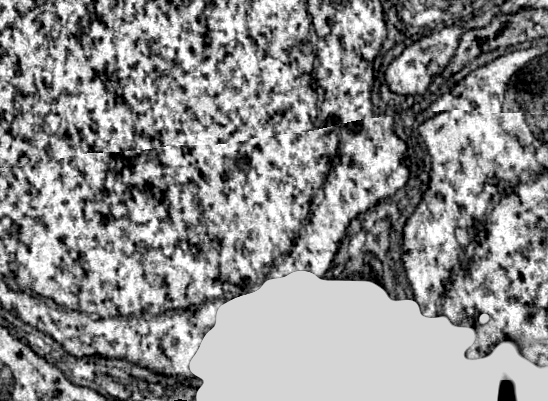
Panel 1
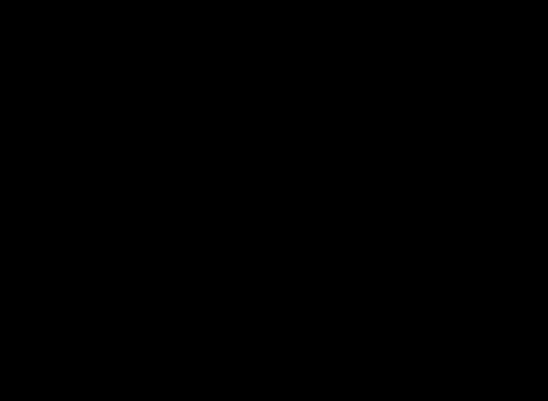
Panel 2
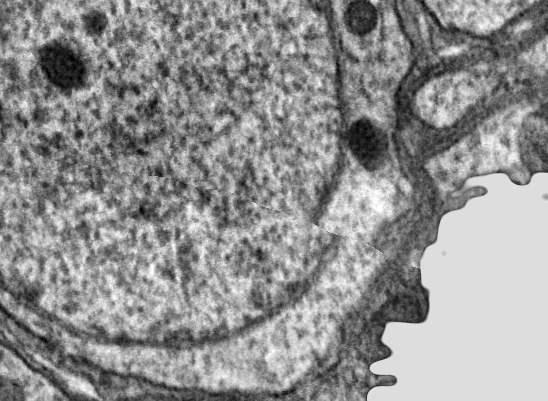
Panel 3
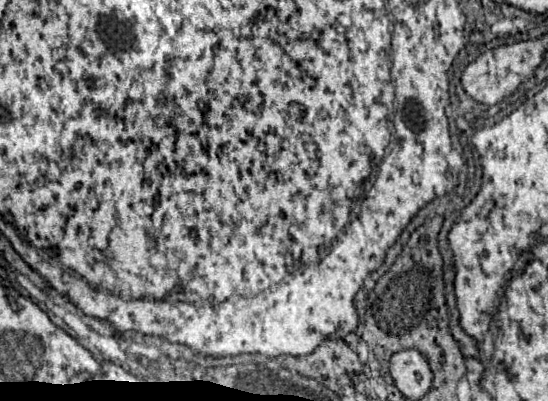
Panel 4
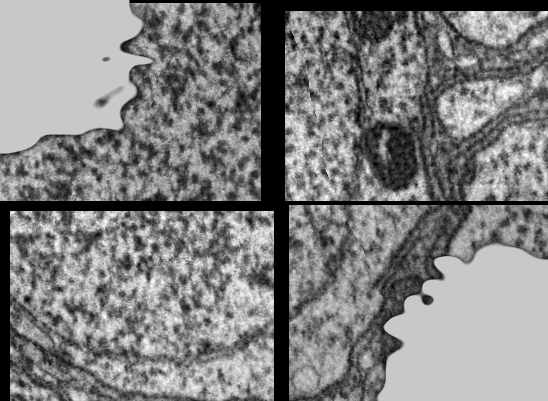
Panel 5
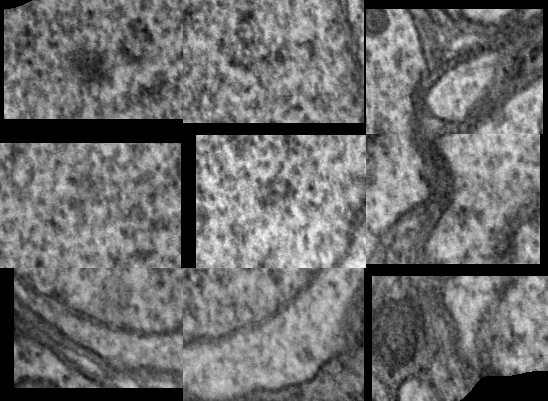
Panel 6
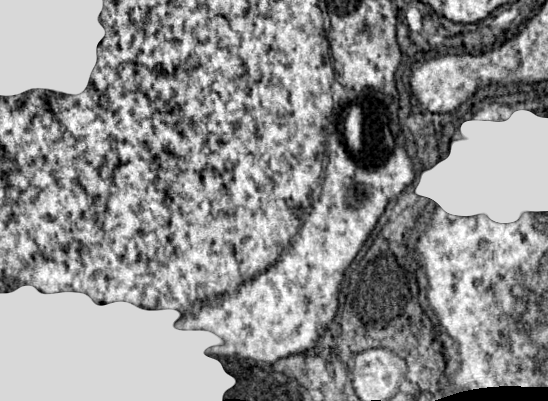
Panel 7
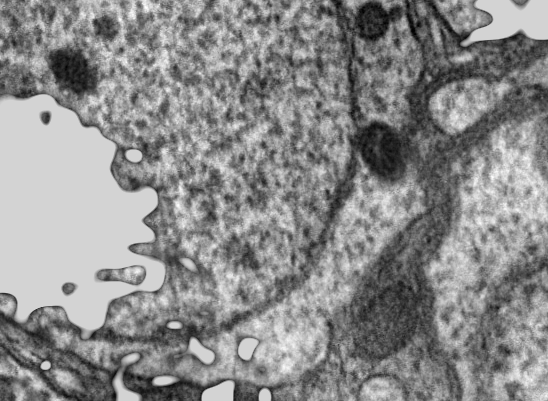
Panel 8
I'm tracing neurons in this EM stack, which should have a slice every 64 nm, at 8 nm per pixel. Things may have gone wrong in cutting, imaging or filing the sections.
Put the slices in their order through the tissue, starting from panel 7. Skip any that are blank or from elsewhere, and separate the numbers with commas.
7, 5, 8, 3, 4, 6, 1

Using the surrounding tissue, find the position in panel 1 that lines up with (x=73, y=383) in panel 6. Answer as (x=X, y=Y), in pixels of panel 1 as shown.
(x=25, y=363)

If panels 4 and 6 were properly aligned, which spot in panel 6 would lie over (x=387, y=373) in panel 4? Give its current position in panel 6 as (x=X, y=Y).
(x=397, y=400)

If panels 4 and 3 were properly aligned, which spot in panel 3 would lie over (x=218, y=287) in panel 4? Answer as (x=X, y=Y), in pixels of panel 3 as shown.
(x=195, y=328)

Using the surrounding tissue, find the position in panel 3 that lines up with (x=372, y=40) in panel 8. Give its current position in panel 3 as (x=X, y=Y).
(x=360, y=35)

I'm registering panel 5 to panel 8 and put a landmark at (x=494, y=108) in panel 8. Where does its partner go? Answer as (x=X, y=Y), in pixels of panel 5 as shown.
(x=500, y=110)

